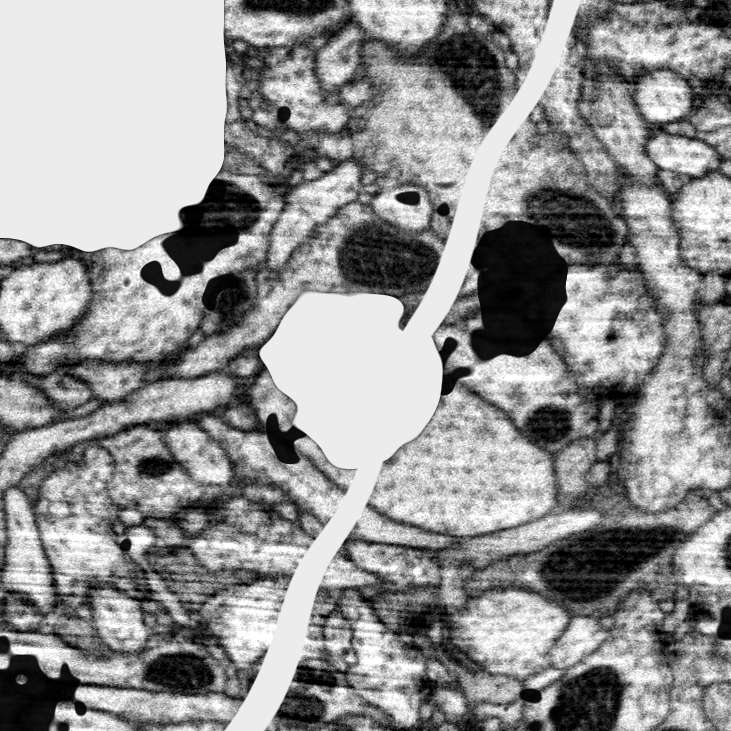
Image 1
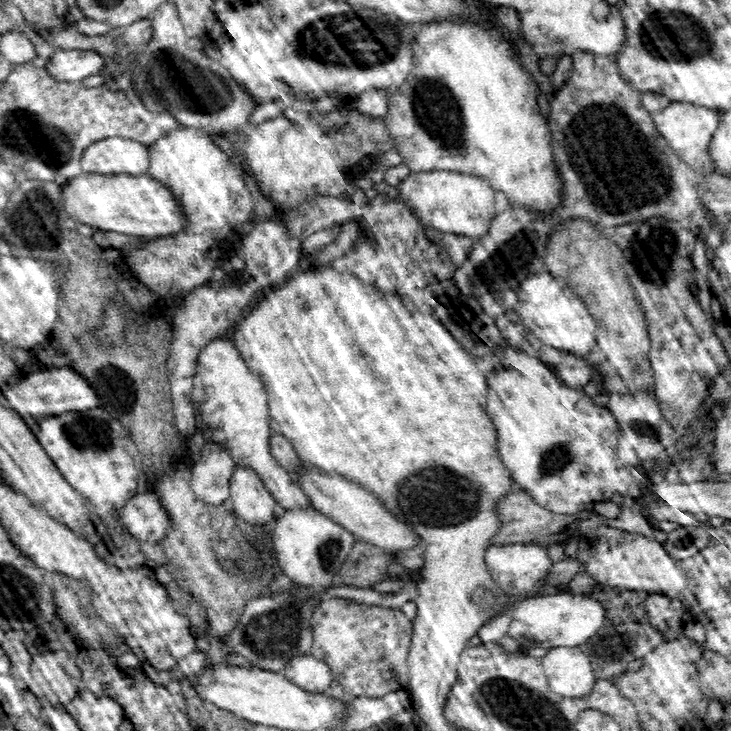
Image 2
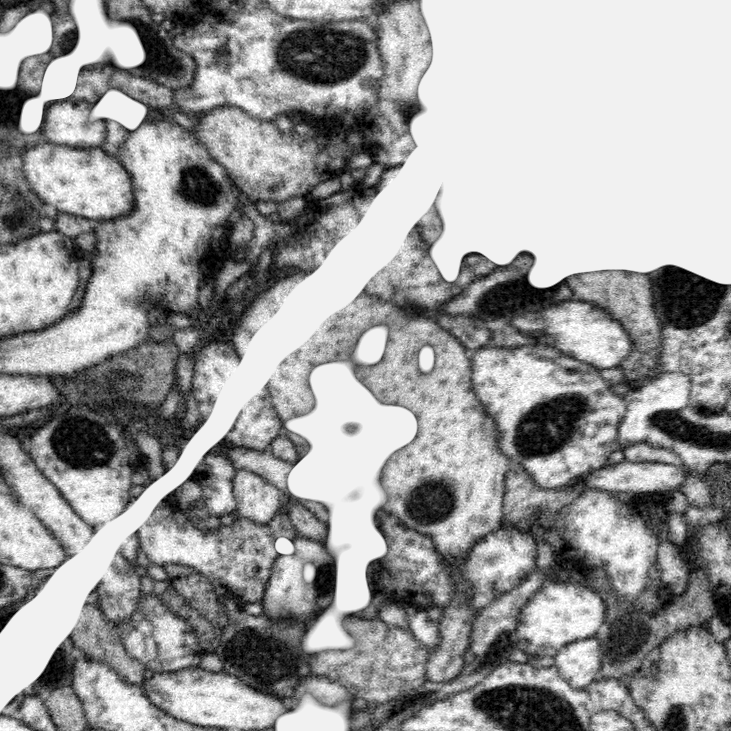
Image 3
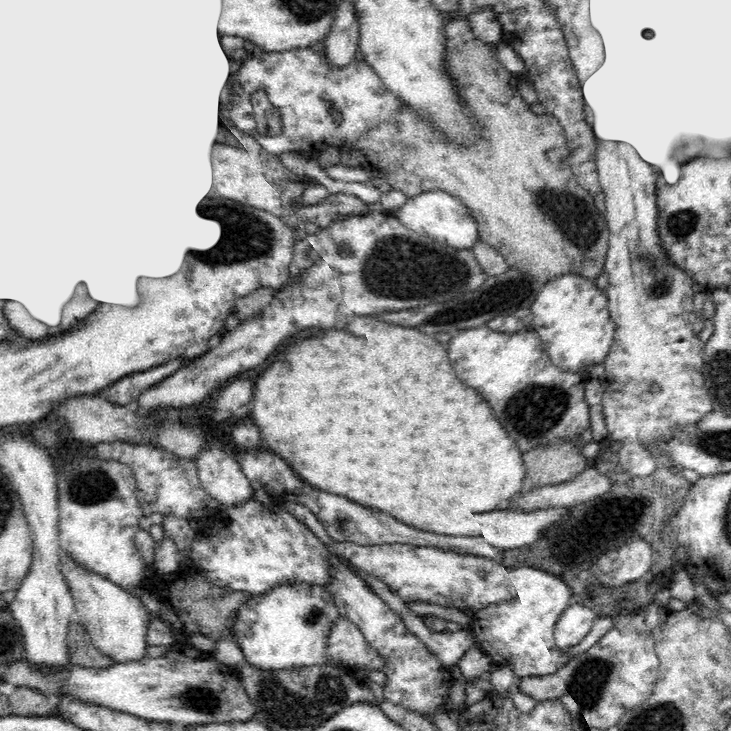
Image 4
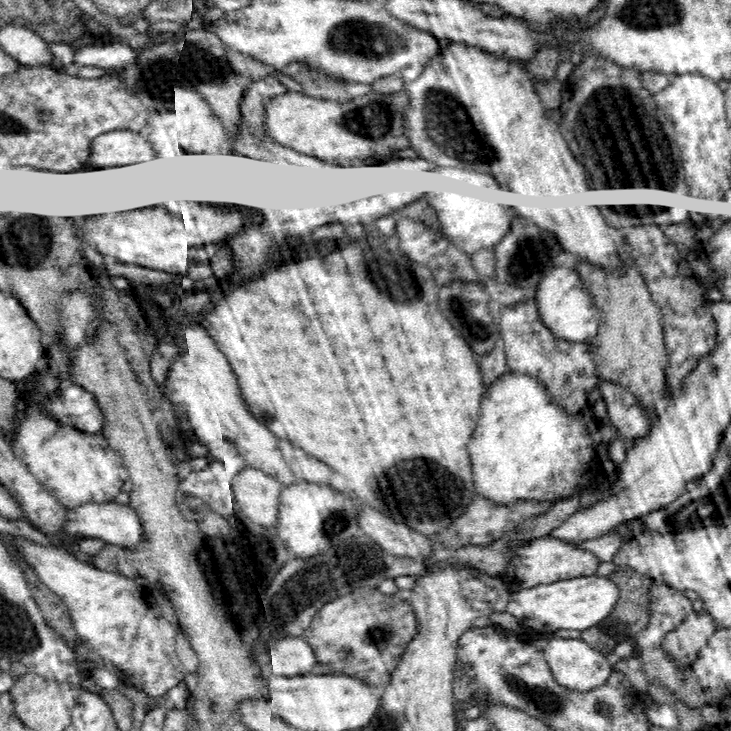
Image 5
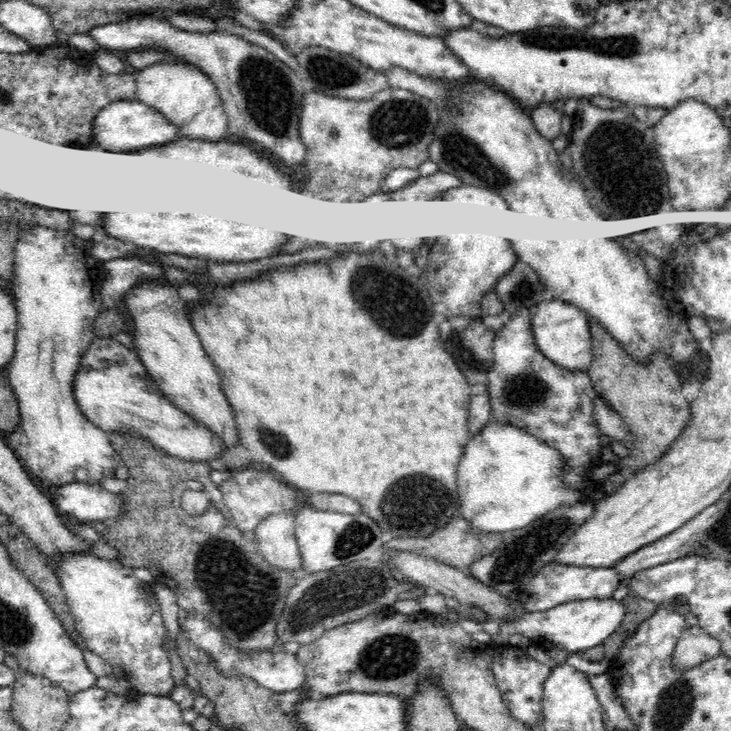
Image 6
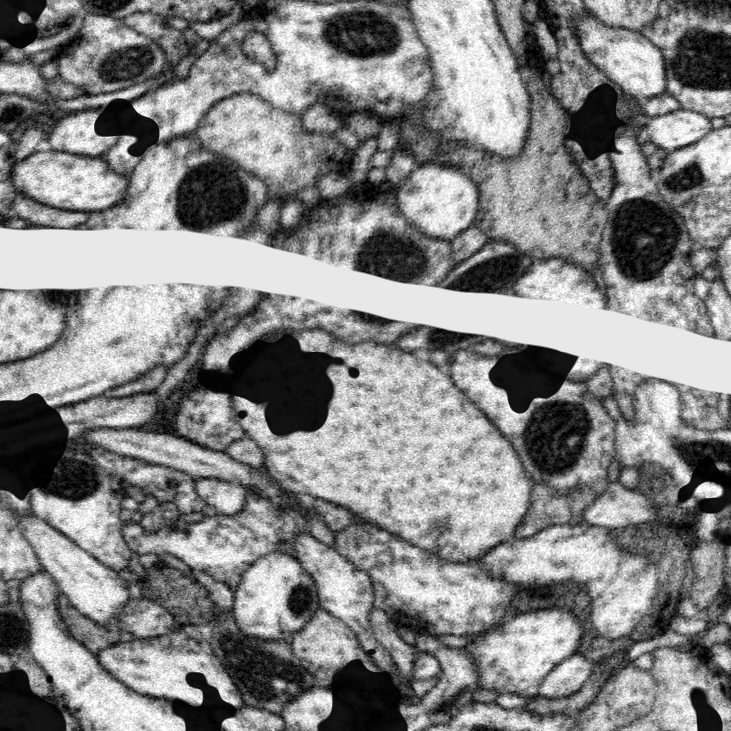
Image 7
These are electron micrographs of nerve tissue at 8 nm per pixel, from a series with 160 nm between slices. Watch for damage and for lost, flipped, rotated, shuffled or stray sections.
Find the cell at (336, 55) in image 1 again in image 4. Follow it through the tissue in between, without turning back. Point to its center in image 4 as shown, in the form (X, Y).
(340, 45)

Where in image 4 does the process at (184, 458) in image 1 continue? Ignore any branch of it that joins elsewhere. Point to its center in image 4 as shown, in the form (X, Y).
(222, 478)

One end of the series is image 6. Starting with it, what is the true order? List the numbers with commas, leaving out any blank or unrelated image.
6, 5, 2, 3, 7, 4, 1

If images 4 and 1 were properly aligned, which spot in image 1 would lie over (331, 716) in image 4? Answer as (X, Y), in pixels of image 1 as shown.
(329, 707)

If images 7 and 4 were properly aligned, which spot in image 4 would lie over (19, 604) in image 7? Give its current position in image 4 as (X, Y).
(25, 616)

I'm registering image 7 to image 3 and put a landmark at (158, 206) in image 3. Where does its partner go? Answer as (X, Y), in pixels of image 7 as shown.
(168, 201)

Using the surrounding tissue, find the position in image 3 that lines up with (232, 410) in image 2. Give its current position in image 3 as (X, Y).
(247, 423)

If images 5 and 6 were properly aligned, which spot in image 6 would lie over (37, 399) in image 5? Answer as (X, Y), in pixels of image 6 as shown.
(28, 385)

